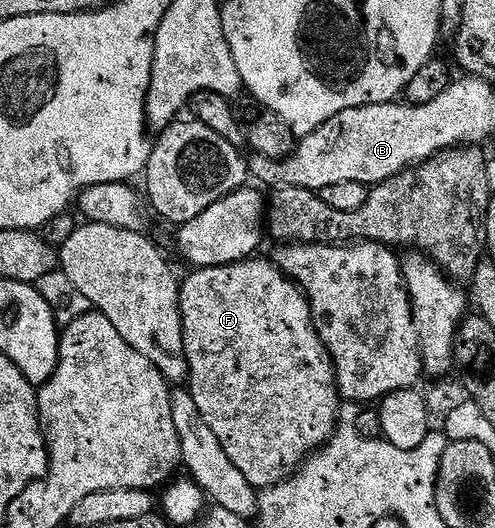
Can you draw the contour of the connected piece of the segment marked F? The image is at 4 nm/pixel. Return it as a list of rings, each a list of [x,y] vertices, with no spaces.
[[[245,258],[238,263],[223,264],[219,267],[198,267],[190,270],[190,275],[186,279],[184,277],[180,286],[187,363],[189,361],[187,390],[193,396],[195,405],[199,405],[199,413],[203,413],[203,421],[207,421],[211,433],[219,437],[219,445],[223,445],[223,453],[231,457],[231,465],[235,465],[235,469],[239,469],[239,473],[243,473],[243,477],[247,477],[247,481],[253,487],[268,489],[288,479],[309,459],[311,453],[320,451],[329,442],[337,428],[338,411],[342,407],[343,400],[337,390],[337,369],[313,323],[313,310],[309,307],[305,292],[289,276],[281,272],[276,262],[269,260],[268,263],[267,260],[259,258]]]

